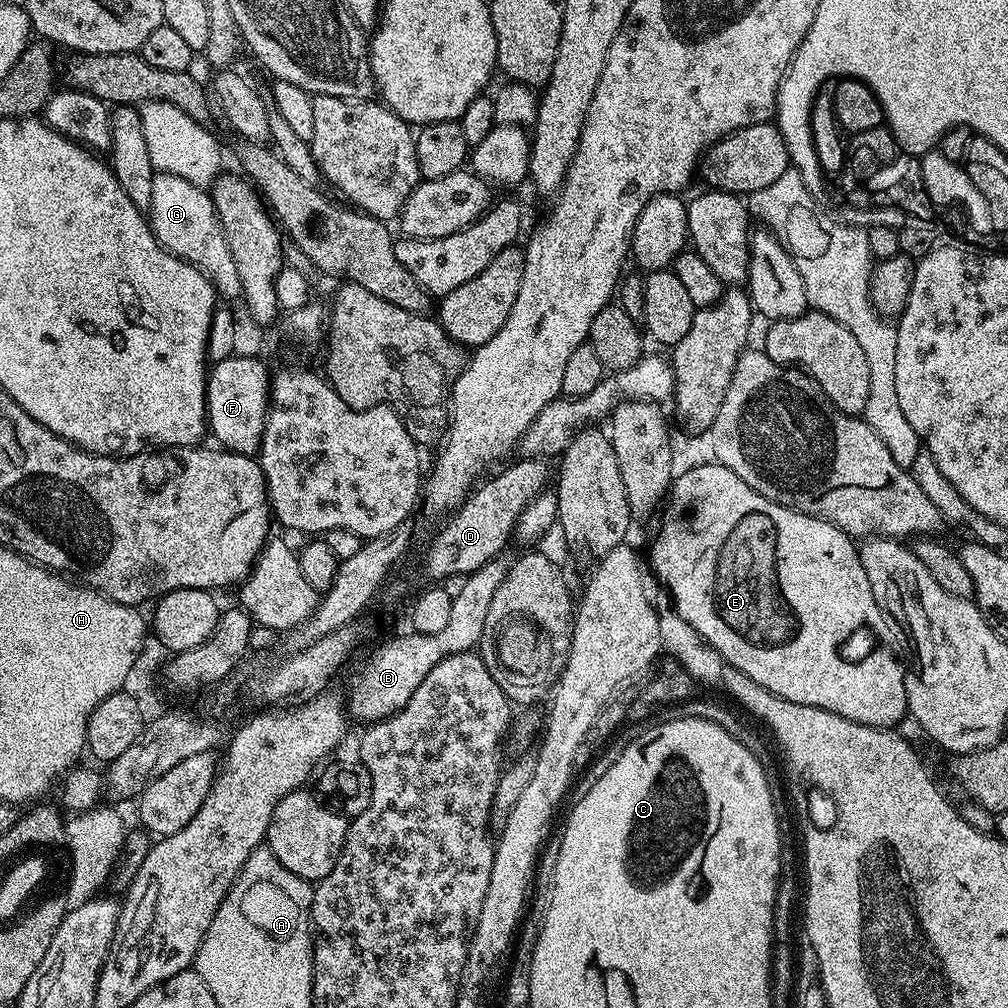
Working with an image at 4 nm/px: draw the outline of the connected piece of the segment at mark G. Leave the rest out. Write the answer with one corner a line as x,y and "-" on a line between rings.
157,172
153,184
146,219
152,225
152,233
161,248
193,264
206,279
212,281
223,299
224,296
228,300
235,296
237,299
241,295
238,266
234,266
224,227
220,224
220,215
216,213
216,203
212,201
211,195
201,185
186,182
186,178
178,178
178,174

